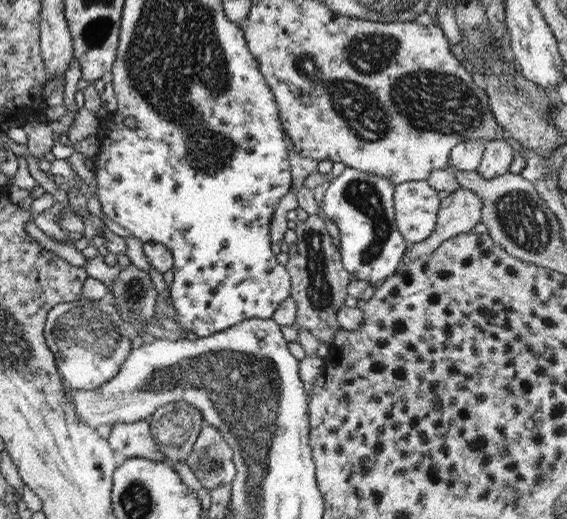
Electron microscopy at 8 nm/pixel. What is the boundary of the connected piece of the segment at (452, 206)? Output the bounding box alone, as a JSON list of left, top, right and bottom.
[403,188,480,263]

